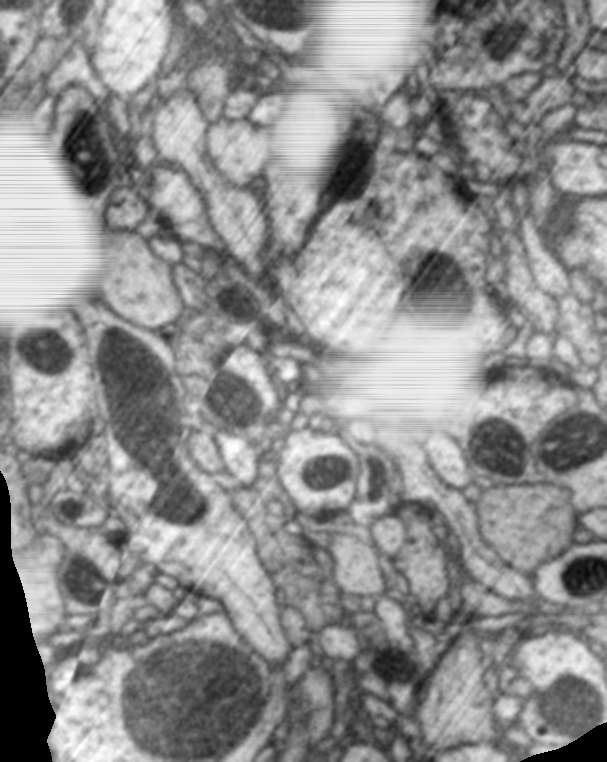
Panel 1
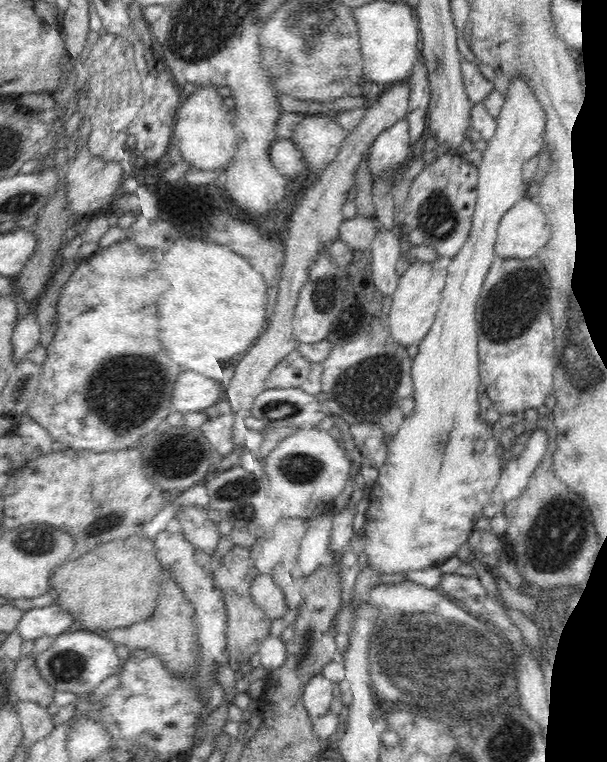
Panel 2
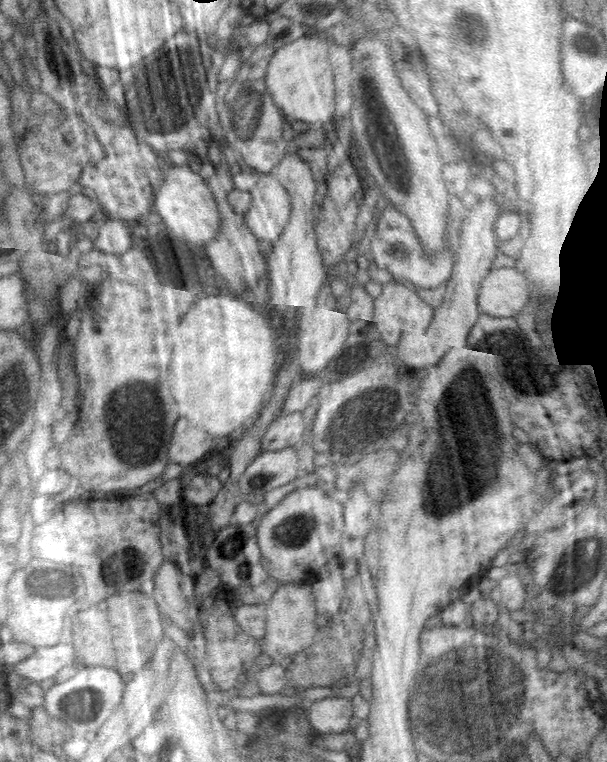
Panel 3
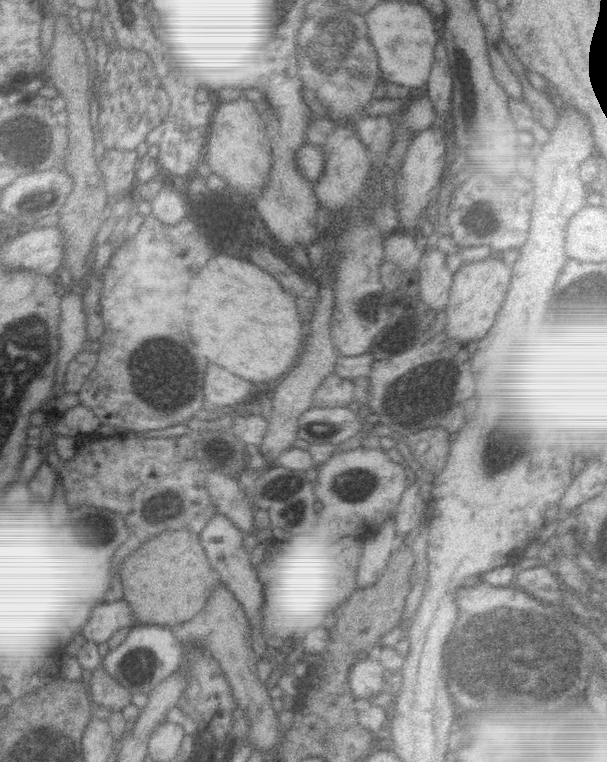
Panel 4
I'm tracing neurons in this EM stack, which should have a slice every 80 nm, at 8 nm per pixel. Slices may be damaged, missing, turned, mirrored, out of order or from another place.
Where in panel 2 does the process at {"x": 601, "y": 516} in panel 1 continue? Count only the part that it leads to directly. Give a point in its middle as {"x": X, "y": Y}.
{"x": 52, "y": 621}

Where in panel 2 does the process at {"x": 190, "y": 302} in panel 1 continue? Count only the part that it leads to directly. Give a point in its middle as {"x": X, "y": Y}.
{"x": 386, "y": 253}

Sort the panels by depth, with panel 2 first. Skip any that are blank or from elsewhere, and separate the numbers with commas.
2, 4, 3, 1

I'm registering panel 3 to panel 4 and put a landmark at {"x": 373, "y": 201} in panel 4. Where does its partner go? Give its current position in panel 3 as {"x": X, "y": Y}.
{"x": 302, "y": 224}

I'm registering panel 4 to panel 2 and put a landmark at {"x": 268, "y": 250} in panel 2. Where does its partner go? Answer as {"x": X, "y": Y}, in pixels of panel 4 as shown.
{"x": 298, "y": 266}

